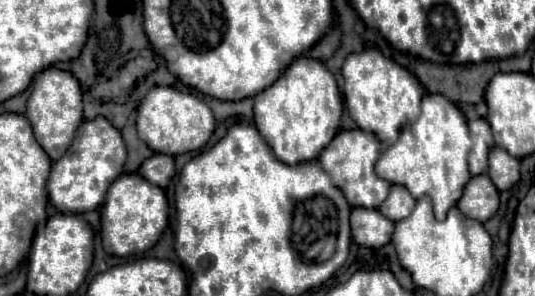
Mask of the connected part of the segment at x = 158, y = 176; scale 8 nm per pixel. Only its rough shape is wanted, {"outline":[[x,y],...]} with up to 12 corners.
{"outline":[[153,154],[139,172],[167,188],[175,176],[173,156]]}

